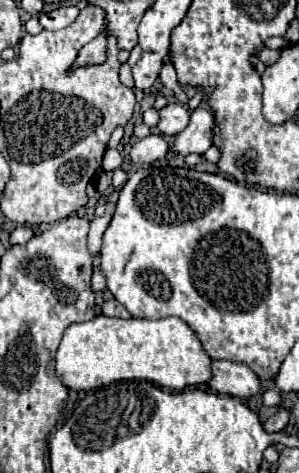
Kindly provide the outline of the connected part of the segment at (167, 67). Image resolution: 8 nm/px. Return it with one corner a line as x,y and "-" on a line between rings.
165,63
165,65
163,65
163,69
161,69
161,73
159,73
159,79
163,81
163,85
165,85
167,89
172,90
175,93
180,103
187,104
189,98
183,88
179,86
175,67
173,67
171,63

